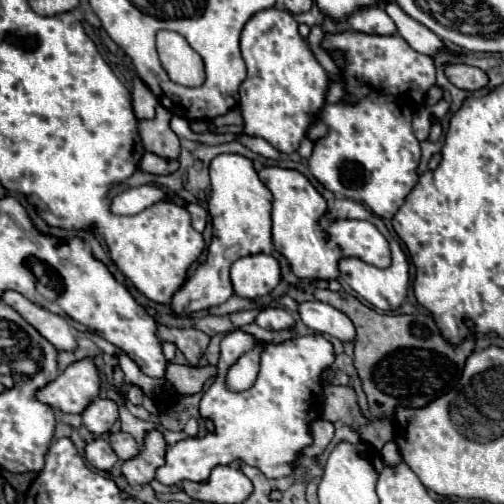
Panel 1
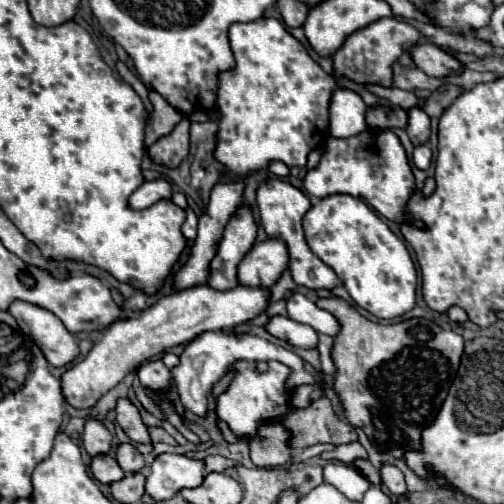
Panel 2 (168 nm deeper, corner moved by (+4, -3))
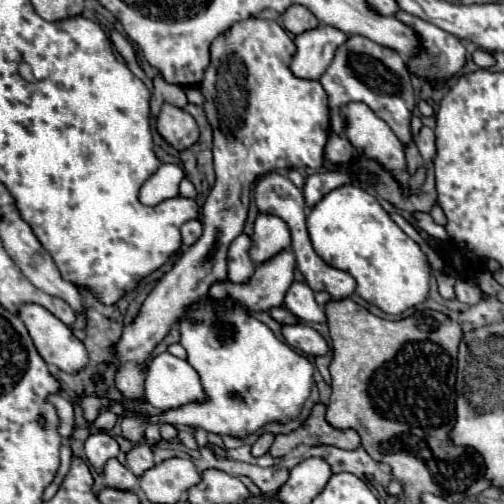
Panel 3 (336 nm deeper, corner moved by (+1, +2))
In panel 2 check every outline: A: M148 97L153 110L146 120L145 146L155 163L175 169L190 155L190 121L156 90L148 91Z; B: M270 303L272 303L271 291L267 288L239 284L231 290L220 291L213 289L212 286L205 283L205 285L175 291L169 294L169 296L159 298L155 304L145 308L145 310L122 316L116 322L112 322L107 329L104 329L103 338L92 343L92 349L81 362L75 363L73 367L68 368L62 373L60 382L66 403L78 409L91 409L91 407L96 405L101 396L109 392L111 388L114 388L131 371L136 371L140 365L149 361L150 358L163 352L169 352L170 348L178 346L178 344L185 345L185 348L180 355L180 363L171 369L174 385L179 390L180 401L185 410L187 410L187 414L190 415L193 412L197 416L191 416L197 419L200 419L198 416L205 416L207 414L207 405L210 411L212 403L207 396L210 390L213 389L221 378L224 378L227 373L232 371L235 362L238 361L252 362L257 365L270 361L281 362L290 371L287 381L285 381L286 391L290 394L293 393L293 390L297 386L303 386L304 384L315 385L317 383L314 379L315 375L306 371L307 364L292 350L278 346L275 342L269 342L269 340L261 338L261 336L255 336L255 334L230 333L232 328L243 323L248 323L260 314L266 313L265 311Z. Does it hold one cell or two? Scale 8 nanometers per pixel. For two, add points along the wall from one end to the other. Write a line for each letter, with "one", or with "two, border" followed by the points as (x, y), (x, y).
A: two, border (184, 117), (165, 135), (159, 137), (146, 147)
B: two, border (229, 331), (222, 329), (204, 331), (185, 345)

